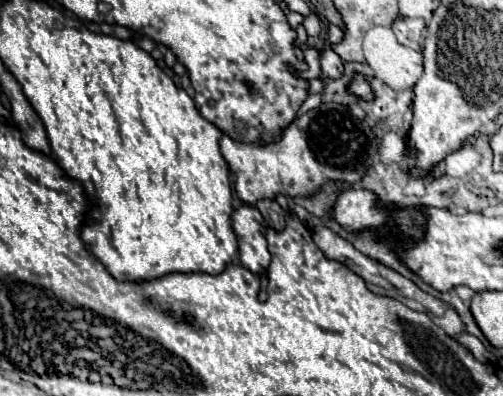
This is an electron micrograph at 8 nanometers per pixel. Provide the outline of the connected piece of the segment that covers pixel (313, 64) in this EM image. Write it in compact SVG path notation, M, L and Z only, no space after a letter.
M313 47L305 49L305 61L307 61L309 69L305 73L299 73L303 79L313 79L319 75L319 55L321 55L319 49L313 49Z

